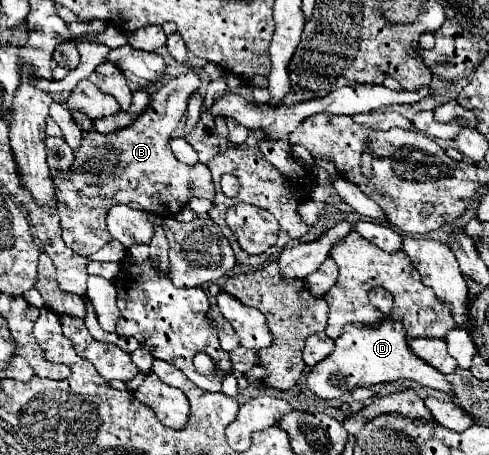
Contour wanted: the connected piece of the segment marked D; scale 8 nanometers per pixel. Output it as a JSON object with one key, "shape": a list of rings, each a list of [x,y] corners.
{"shape":[[[383,319],[383,323],[369,327],[359,323],[349,323],[341,329],[341,335],[335,339],[333,353],[317,363],[311,373],[307,375],[309,389],[321,399],[337,399],[345,391],[353,391],[357,387],[371,387],[381,383],[395,383],[399,379],[409,379],[425,387],[449,391],[451,385],[447,383],[445,375],[439,373],[435,367],[413,355],[407,335],[401,321]]]}

